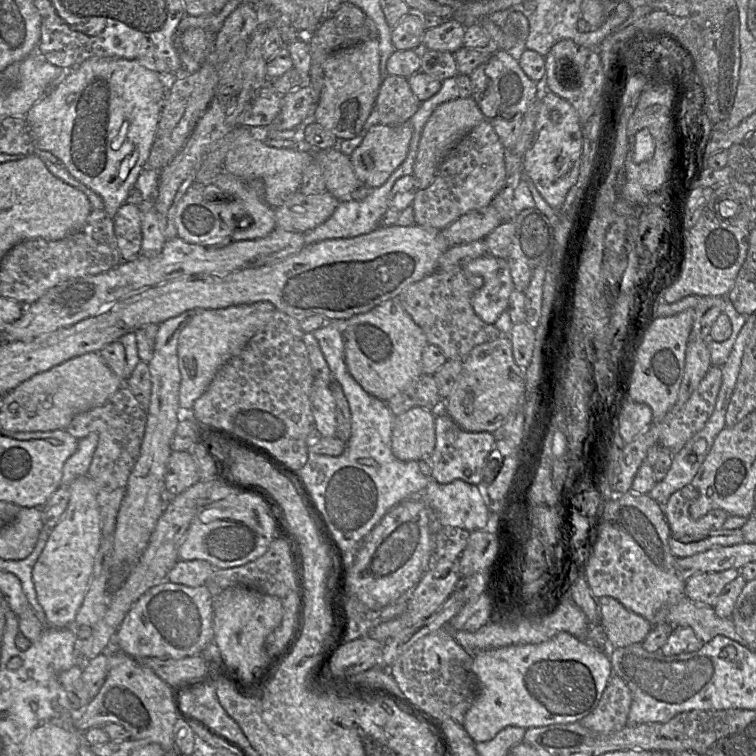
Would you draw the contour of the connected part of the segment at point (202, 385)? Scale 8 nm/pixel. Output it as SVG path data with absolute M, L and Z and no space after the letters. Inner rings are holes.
M268 301L205 310L181 331L178 340L181 383L179 404L184 413L191 413L196 400L208 389L219 369L238 356L250 339L273 318L276 307Z

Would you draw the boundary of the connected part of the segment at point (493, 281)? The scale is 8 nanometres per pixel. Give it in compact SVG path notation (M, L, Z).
M484 255L465 262L462 267L466 272L466 276L475 275L483 279L483 286L475 291L472 297L472 307L483 322L495 325L499 316L508 309L510 294L515 289L507 259Z

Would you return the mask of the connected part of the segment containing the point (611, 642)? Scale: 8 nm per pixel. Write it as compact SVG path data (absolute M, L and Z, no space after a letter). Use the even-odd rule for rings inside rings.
M600 597L597 603L609 648L641 643L652 630L644 617L626 609L613 597Z

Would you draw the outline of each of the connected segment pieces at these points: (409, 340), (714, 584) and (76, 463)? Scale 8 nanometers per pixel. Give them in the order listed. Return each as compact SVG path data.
M398 298L338 323L344 339L348 371L367 393L388 402L423 374L422 353L429 343L424 331L404 310Z
M737 569L697 573L686 581L685 596L695 603L713 607L725 585L738 575Z
M96 432L79 439L76 451L64 463L60 485L69 486L79 476L88 475L98 441Z

